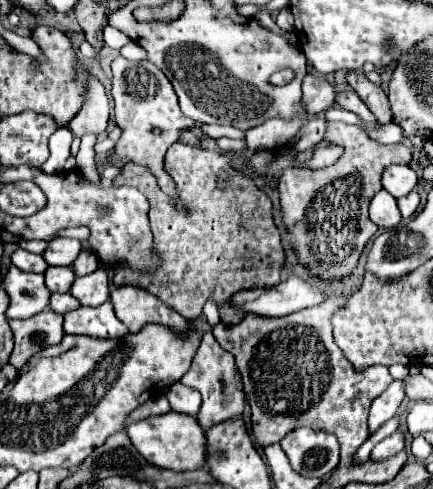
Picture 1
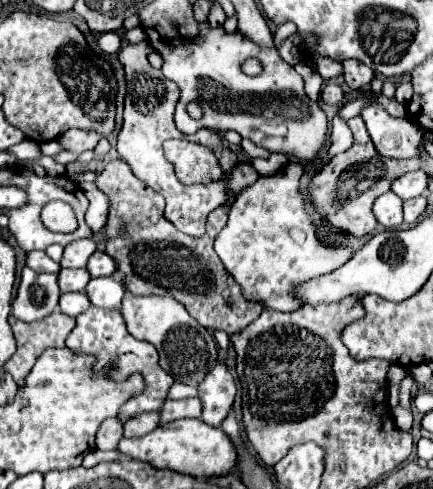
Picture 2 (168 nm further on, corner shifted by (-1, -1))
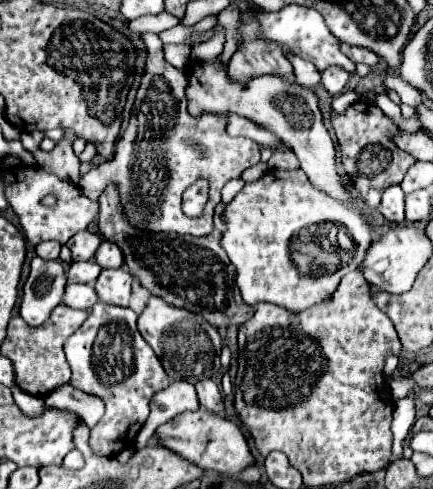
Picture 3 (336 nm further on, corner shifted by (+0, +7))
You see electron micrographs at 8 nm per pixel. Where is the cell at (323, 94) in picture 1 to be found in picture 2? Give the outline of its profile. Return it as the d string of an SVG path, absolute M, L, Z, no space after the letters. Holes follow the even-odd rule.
M329 82L329 84L321 90L321 100L323 100L325 104L341 104L341 102L343 102L343 96L345 96L343 88L341 88L339 84L335 84L335 82Z

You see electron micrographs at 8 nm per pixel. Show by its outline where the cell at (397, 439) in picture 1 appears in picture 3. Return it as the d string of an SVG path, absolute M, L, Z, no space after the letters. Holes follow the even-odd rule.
M392 380L390 382L390 390L392 390L394 400L406 398L408 396L408 390L414 386L416 386L416 383L413 380Z

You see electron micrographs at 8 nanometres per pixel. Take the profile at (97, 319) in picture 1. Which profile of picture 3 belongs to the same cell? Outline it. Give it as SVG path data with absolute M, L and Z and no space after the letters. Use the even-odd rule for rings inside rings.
M98 302L90 308L90 314L86 322L66 340L64 352L66 360L72 368L70 384L74 388L80 388L82 392L92 392L100 396L106 404L106 412L98 426L90 430L90 444L96 452L106 456L116 456L122 448L130 446L136 438L136 432L148 418L148 404L150 398L158 392L168 388L170 378L164 372L158 356L154 350L146 344L146 340L140 336L136 328L136 312L122 306L110 306L104 302ZM116 338L122 338L114 340ZM112 344L112 350L108 346ZM98 348L98 356L96 356Z

